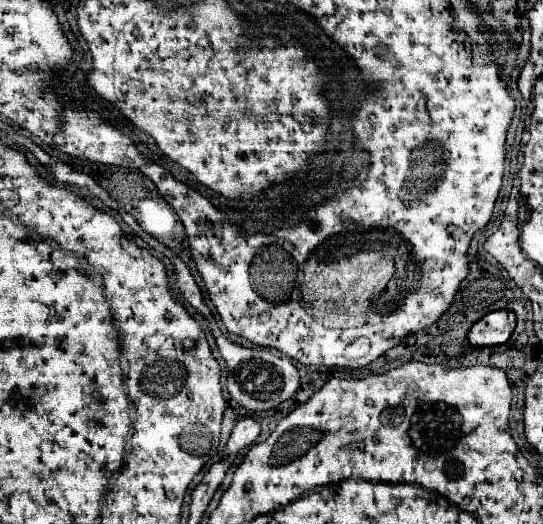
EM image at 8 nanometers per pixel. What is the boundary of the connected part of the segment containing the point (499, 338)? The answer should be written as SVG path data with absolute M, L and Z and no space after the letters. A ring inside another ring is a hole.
M496 310L478 320L468 332L472 346L498 346L508 342L516 328L516 314L510 310Z

